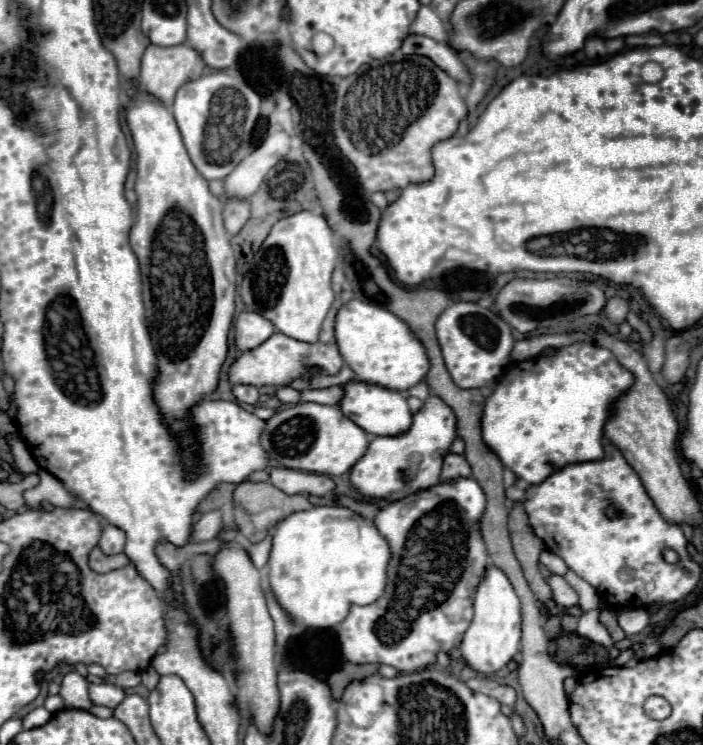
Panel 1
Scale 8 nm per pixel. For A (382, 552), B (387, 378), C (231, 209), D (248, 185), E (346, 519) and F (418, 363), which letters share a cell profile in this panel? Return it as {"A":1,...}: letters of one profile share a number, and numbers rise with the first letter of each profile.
{"A":1,"B":2,"C":3,"D":4,"E":1,"F":2}

